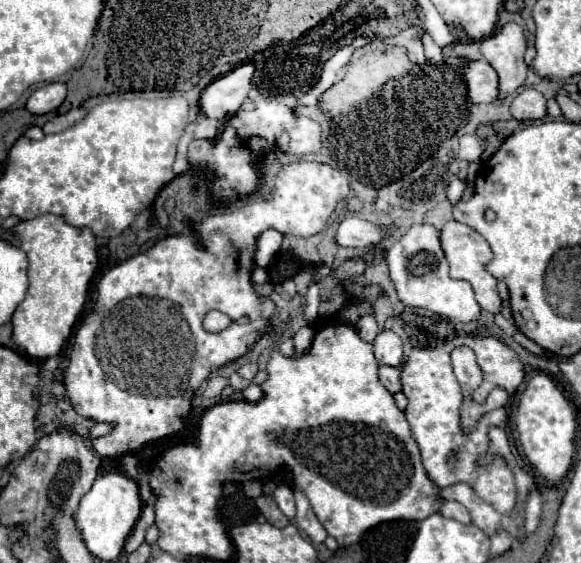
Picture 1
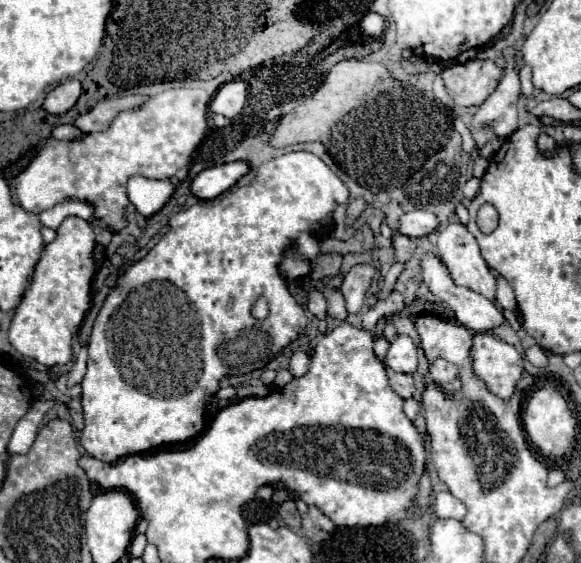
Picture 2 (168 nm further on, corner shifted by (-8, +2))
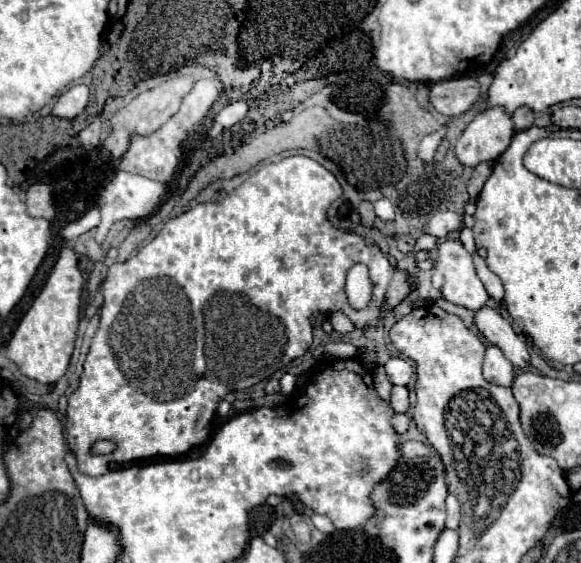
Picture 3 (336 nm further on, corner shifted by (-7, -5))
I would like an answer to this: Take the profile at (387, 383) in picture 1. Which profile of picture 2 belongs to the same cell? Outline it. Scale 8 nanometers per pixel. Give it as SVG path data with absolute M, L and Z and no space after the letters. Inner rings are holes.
M388 370L388 378L390 378L392 390L394 390L400 398L412 396L412 392L414 392L412 374L402 374L402 372L392 372L392 370Z

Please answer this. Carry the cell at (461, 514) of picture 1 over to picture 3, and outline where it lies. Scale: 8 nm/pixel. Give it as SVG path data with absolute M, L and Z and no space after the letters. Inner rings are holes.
M455 495L447 497L447 527L449 529L457 529L461 521L461 509L459 509L459 501Z

